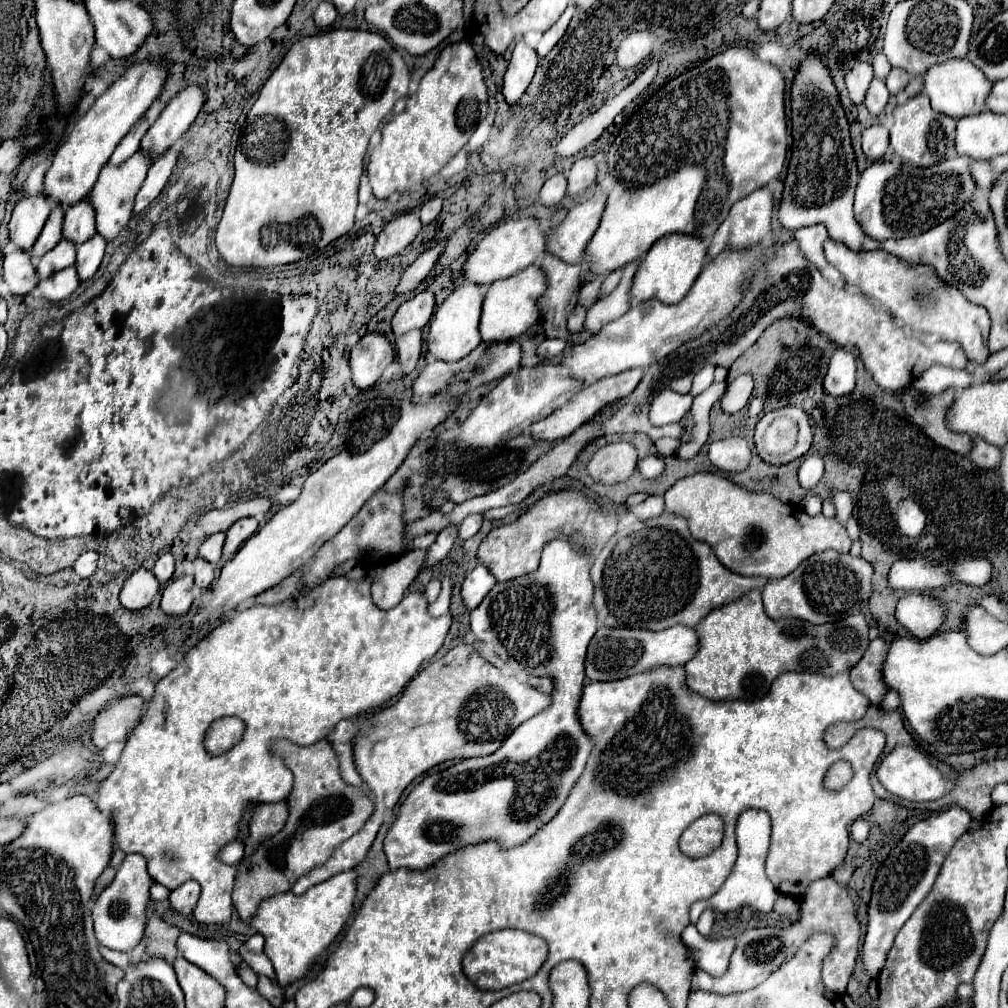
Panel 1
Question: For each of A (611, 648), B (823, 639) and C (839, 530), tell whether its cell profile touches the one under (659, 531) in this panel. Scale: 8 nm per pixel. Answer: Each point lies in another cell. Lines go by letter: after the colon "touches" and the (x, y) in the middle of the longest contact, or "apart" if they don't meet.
A: touches (646, 629)
B: touches (725, 603)
C: touches (711, 549)

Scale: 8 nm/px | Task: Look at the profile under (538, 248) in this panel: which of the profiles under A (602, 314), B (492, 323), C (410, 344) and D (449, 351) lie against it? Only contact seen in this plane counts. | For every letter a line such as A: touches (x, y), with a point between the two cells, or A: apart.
A: apart
B: touches (512, 274)
C: apart
D: touches (475, 282)

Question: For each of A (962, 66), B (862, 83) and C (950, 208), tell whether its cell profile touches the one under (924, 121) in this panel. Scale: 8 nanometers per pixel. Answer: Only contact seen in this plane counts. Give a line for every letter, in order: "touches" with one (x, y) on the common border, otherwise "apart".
A: touches (933, 108)
B: apart
C: touches (924, 168)

